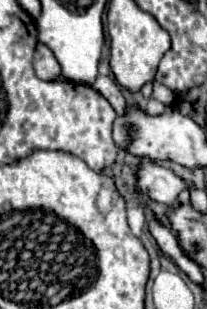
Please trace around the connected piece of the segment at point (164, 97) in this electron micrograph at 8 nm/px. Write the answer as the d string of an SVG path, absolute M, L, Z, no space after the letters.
M154 82L154 92L152 92L152 96L156 98L156 100L160 100L160 102L164 102L166 106L170 106L172 102L174 102L174 98L176 98L176 94L170 90L170 88L166 88L166 86L162 86L160 82Z

